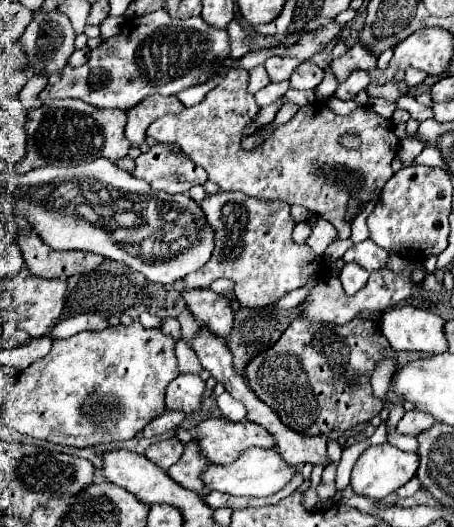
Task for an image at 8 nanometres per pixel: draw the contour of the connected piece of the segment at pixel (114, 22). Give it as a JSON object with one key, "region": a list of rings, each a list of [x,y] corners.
{"region":[[[107,17],[101,25],[101,39],[105,41],[107,37],[115,37],[115,33],[119,33],[121,23],[123,23],[123,17]]]}

